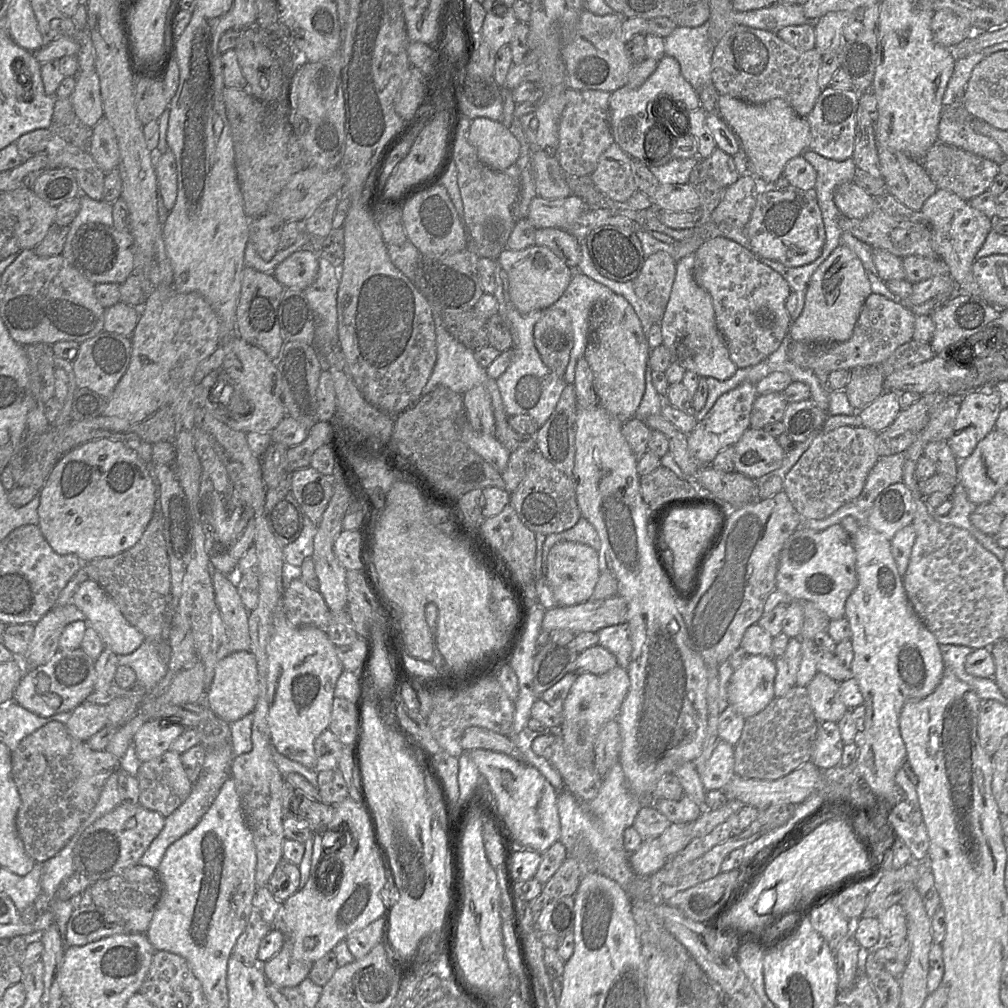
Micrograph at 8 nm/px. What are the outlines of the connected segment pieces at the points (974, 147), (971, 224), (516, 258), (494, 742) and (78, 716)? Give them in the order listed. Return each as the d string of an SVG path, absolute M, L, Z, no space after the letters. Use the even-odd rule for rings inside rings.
M963 105L944 108L938 126L938 140L1002 164L1007 157L999 145L975 132L970 126L971 119L971 114L963 109Z
M938 189L923 204L920 212L929 223L933 234L933 248L948 266L958 291L982 298L980 288L974 279L972 265L975 256L993 228L994 219L973 208L968 201L958 195Z
M533 245L517 251L504 249L498 257L498 262L508 275L510 300L521 314L543 310L555 303L568 287L574 274L572 268L544 246Z
M477 726L468 727L460 739L460 744L463 751L481 748L504 753L514 759L522 760L520 751L509 737L500 735L486 728Z
M87 702L75 707L65 724L66 729L74 738L84 742L107 725L106 707Z

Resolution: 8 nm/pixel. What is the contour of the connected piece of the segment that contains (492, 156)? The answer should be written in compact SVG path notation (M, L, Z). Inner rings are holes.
M478 117L471 120L468 141L478 159L495 171L503 172L515 165L521 145L500 122Z

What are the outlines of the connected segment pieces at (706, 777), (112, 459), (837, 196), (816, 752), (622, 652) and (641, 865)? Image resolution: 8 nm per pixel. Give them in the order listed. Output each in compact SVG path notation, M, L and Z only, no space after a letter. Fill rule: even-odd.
M719 740L703 771L699 773L701 782L706 791L723 790L735 775L734 746Z
M97 439L65 453L55 464L40 491L41 532L60 555L74 554L82 562L108 558L132 548L142 537L155 506L155 487L147 465L121 441Z
M855 182L839 184L834 189L834 202L841 215L862 219L874 210L874 198Z
M832 721L819 722L810 762L820 769L838 766L843 747L844 744L837 723Z
M623 622L607 626L597 633L599 636L598 644L615 655L618 666L627 670L632 652L627 624Z
M658 838L645 839L638 849L630 853L629 862L637 876L649 877L662 868L670 857L660 847Z

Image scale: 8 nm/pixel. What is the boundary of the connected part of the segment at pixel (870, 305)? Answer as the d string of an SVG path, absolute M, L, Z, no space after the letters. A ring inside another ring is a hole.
M872 292L864 302L850 339L828 343L809 343L792 339L787 354L795 365L812 370L821 380L821 385L829 389L827 382L829 372L881 364L899 346L912 340L915 317L904 303L889 300Z

